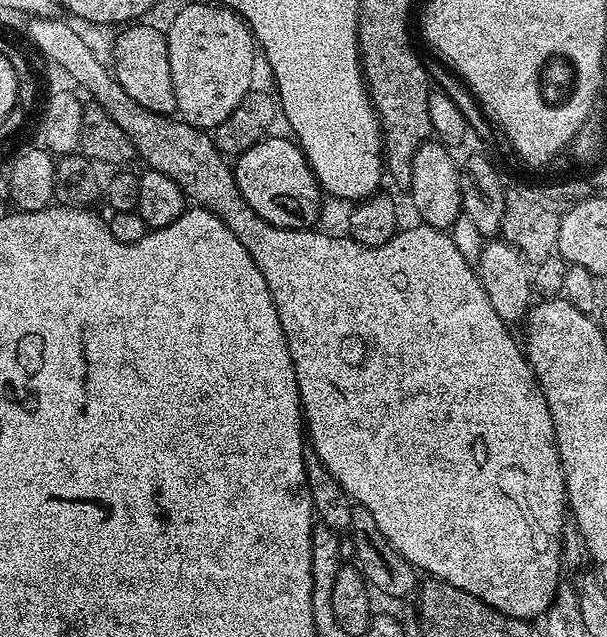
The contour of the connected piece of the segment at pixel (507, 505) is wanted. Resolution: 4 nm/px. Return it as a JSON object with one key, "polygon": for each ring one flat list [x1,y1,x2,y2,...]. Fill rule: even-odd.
{"polygon":[[63,17,56,18,56,26,54,26,54,18,38,18,36,24,31,26,26,31,26,37,46,54,47,61,54,65,62,65,76,74,78,84,81,91,88,92,92,98,91,101,95,105,100,106,106,112,106,116,110,116,110,120,114,120,114,124,118,124,118,128,122,128,122,132,126,132,126,136,132,142,132,149,145,163,147,169,157,170,162,172,162,176,170,176,170,180,174,180,174,184,178,184,178,188,182,188,185,199,192,198,197,207,209,210,214,216,218,216,218,220,222,220,222,224,226,224,226,228,230,228,230,232,234,232,234,236,238,236,238,240,242,240,242,244,246,248,246,252,250,252,250,256,254,260,254,264,258,264,258,272,262,272,262,276,266,276,266,288,270,288,270,296,274,300,274,308,278,312,278,320,282,324,282,332,286,336,286,344,290,352,290,360,294,364,294,372,296,373,296,383,298,384,298,392,300,393,300,408,302,411,302,421,306,427,306,438,310,443,310,448,318,456,318,460,322,460,322,464,326,464,326,468,330,472,330,476,334,476,334,480,338,480,338,484,342,484,342,488,347,492,348,497,352,499,357,506,364,506,366,512,370,512,370,516,374,516,374,524,378,524,382,536,386,536,386,540,390,540,390,544,394,547,402,557,404,557,411,566,415,566,417,571,424,570,433,579,450,584,454,588,462,588,462,592,470,592,470,596,474,596,478,600,482,600,490,608,494,608,498,612,502,612,511,618,522,618,525,620,536,620,545,615,554,600,555,590,559,586,559,556,561,547,561,538,563,536,563,526,566,521,566,491,564,489,564,469,560,463,560,453,556,447,556,433,554,432,554,424,550,420,550,408,546,404,546,396,542,392,542,388,536,382,536,374,532,371,532,365,522,349,521,343,512,339,509,323,505,322,498,316,498,312,494,310,493,304,490,302,490,297,484,291,483,284,480,282,480,276,474,269,474,266,462,258,462,253,458,252,458,248,454,246,449,235,443,230,436,230,433,226,423,224,415,224,409,230,401,229,390,240,386,240,386,244,381,246,363,246,360,242,355,242,350,236,344,238,335,238,332,234,319,234,319,229,309,228,307,230,280,230,274,224,270,224,266,220,262,220,262,216,258,216,254,212,254,208,250,208,250,204,246,204,246,200,242,196,242,192,238,192,238,184,236,183,236,175,233,167,230,165,229,159,221,154,219,148,213,141,213,135,191,126,189,122,181,120,176,116,166,114,155,114,146,108,142,108,142,104,138,104,138,100,130,100,130,96,126,96,126,88,122,88,122,84,118,84,115,73,88,47,88,42,71,26,71,21,65,20]]}

